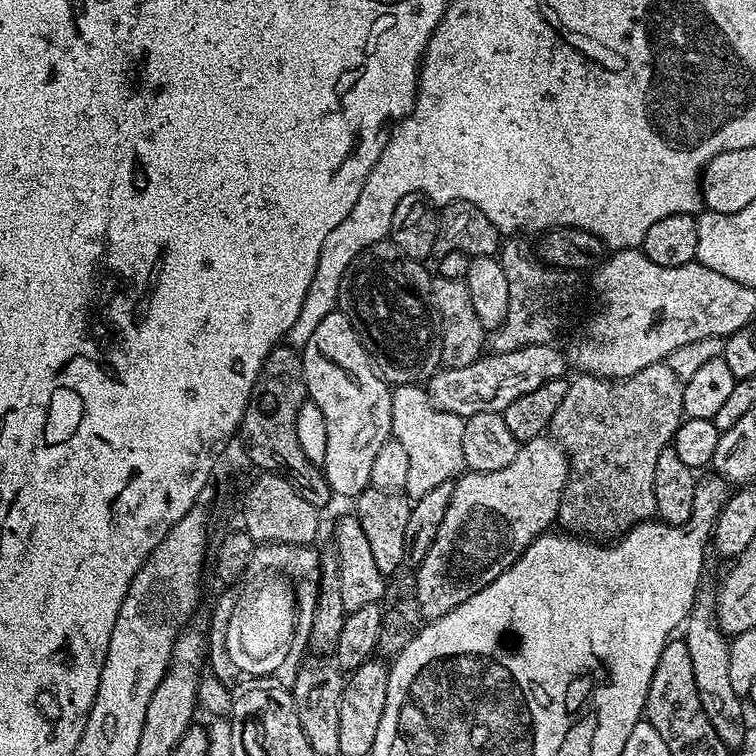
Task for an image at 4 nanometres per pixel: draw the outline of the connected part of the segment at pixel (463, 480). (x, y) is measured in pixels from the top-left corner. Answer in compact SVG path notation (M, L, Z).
M547 435L539 436L533 440L523 441L518 450L518 454L514 458L514 462L510 462L510 466L502 466L502 470L494 470L493 472L465 471L454 483L454 494L450 498L450 506L446 506L446 518L442 518L442 526L438 526L438 534L433 538L426 558L415 569L416 580L414 579L414 587L416 589L416 597L420 603L421 617L428 622L437 620L437 618L446 615L450 610L454 610L462 602L466 602L466 598L478 594L478 590L490 586L490 582L497 580L539 536L545 535L551 529L548 528L551 524L555 525L557 523L560 514L560 499L564 493L564 487L567 481L568 456L558 447L555 440L549 438Z

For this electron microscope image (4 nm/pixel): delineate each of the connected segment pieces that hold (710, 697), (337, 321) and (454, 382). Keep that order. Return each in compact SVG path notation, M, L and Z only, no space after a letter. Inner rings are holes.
M708 586L701 587L696 593L696 601L682 628L682 639L686 642L686 650L690 650L690 662L694 662L694 686L698 686L698 699L702 701L702 710L706 710L706 718L710 718L710 726L714 726L714 734L718 734L728 748L738 750L744 745L749 725L744 724L744 708L740 705L743 703L741 697L734 694L730 682L730 640L720 631L718 596Z
M339 310L326 314L314 329L310 342L302 350L304 381L308 387L308 400L317 404L326 418L326 456L322 465L324 483L331 486L337 497L355 498L370 485L370 470L378 450L392 436L392 388L376 371L376 365L362 346L350 318Z
M522 346L518 350L483 355L470 366L441 367L426 381L426 391L430 402L438 406L438 410L446 410L450 414L467 418L483 412L503 413L514 398L522 398L522 394L530 394L530 390L538 390L538 386L546 382L561 379L565 375L564 368L565 353L561 349L559 352L556 346Z

